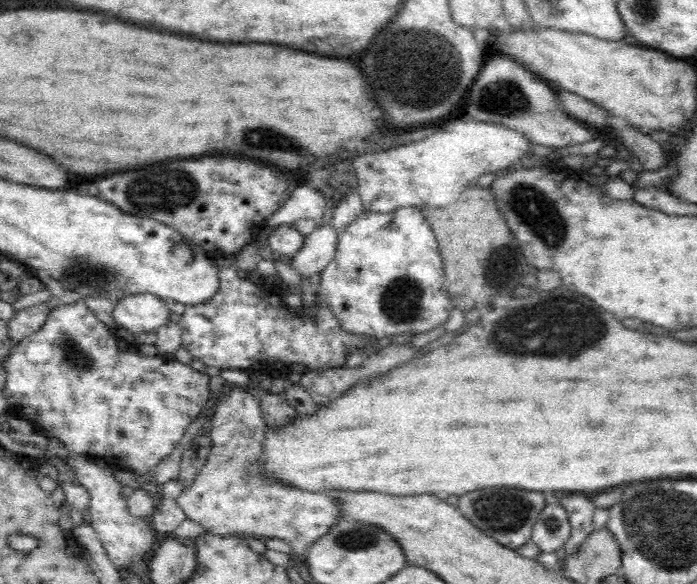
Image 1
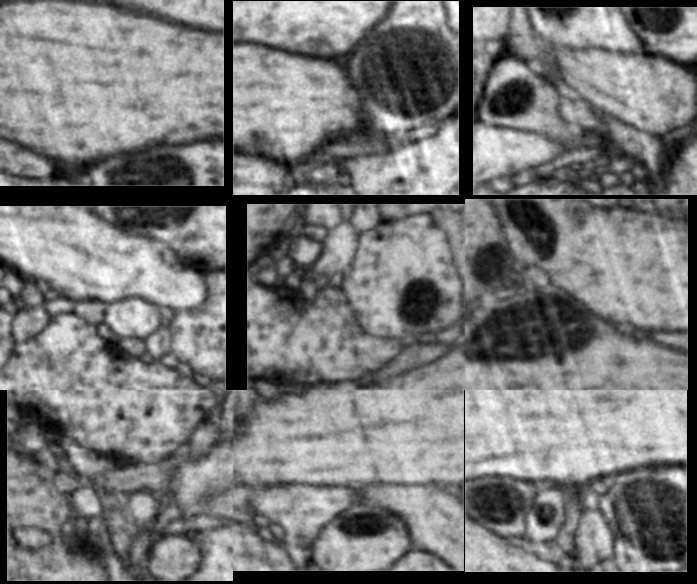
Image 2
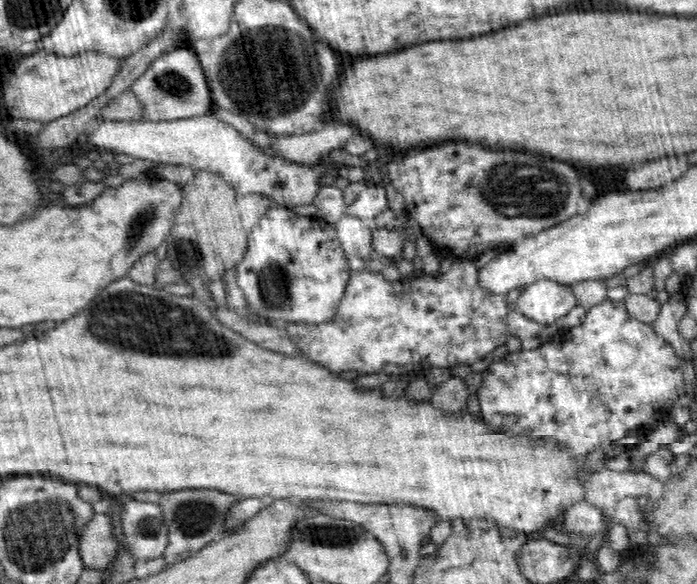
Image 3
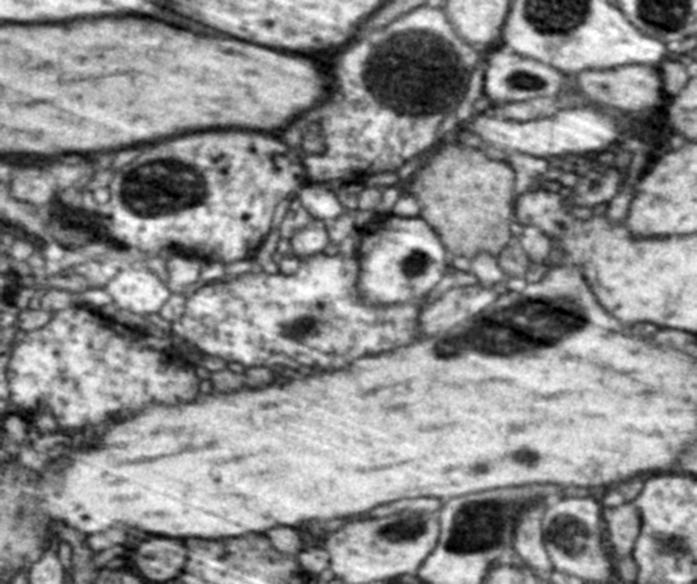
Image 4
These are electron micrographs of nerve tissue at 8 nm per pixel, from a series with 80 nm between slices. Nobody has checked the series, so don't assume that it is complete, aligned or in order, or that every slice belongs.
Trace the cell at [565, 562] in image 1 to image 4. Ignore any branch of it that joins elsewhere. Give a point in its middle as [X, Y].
[621, 522]

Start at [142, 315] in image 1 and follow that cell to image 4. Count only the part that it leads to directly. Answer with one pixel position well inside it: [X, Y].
[140, 292]

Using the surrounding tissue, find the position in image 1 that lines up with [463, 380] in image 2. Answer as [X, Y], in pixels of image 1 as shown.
[449, 372]

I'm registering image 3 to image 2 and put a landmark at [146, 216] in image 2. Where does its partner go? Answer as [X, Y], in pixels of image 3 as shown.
[531, 205]

